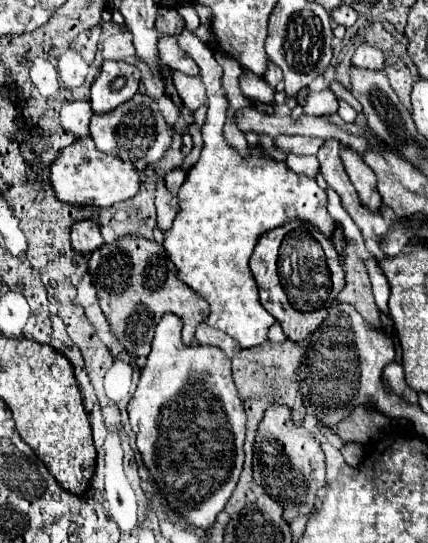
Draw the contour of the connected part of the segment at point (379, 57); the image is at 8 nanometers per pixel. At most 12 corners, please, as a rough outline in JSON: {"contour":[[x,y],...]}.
{"contour":[[362,42],[352,64],[372,70],[384,68],[382,50]]}

